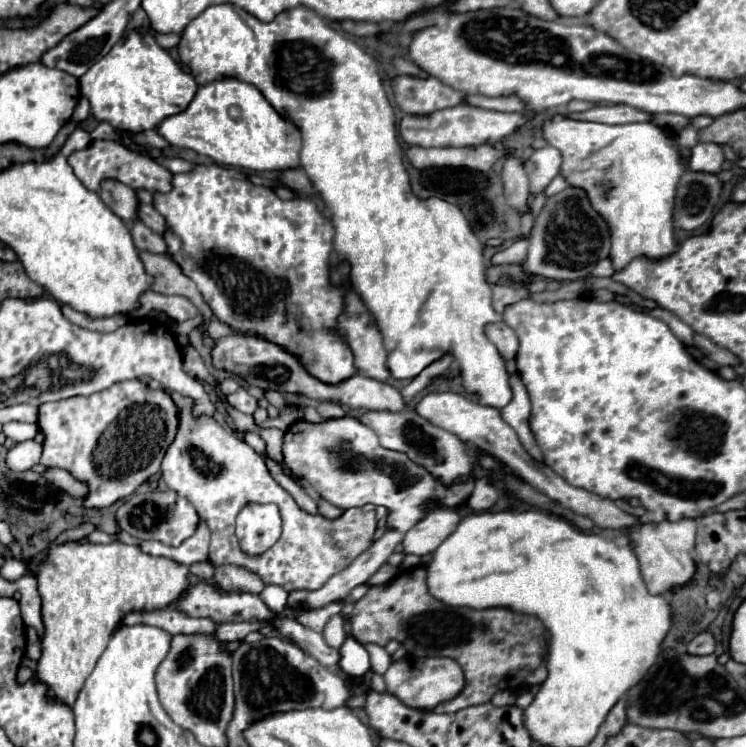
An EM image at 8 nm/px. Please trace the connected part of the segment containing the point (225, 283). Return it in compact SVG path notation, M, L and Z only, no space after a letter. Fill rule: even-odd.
M216 164L212 166L196 166L194 172L186 172L186 174L174 174L174 180L172 180L172 190L168 194L154 194L154 208L166 218L168 222L168 232L164 234L164 240L168 244L168 252L172 254L172 258L178 262L178 266L182 268L182 272L186 276L190 276L196 284L198 284L198 290L202 292L204 300L210 304L214 316L226 324L230 324L238 334L258 334L282 348L286 348L290 354L298 356L300 362L306 366L306 370L316 376L318 380L322 382L328 382L328 384L338 384L350 376L356 374L356 368L352 364L352 352L348 348L348 344L342 340L342 338L336 338L332 334L328 334L328 330L336 324L336 318L338 314L342 312L344 308L344 302L342 302L342 296L344 296L344 290L342 288L336 288L336 286L330 286L330 280L328 280L328 274L330 274L330 252L332 252L332 238L334 238L334 228L330 224L330 220L326 220L318 208L314 206L314 202L310 198L292 198L292 200L280 200L270 188L266 186L254 186L252 182L248 182L244 178L244 174L236 172L236 170L226 170L226 168L220 168Z

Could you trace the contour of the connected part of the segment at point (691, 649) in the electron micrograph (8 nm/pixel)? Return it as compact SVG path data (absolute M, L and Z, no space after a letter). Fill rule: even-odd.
M702 632L702 634L698 634L698 636L688 644L686 652L688 652L688 654L696 654L696 656L704 656L704 654L712 654L712 652L714 652L714 646L716 646L714 636L712 636L710 632Z

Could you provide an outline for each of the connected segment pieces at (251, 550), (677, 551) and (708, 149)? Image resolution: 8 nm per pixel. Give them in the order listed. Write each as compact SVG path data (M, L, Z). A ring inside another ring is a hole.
M250 504L236 518L236 536L244 554L260 555L272 548L282 534L276 504Z
M680 520L680 522L660 522L648 524L642 522L632 528L632 540L636 544L636 556L640 562L640 570L644 582L652 594L664 594L674 586L686 584L694 576L694 538L696 538L696 520Z
M696 144L690 150L690 158L688 158L688 168L690 170L698 170L698 172L712 172L718 174L722 170L722 162L724 162L724 152L720 144Z

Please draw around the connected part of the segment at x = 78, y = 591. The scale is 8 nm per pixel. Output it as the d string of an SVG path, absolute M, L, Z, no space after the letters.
M118 540L110 544L68 542L62 546L52 546L48 550L48 560L38 568L44 636L40 640L42 656L36 662L34 680L48 688L48 698L56 698L72 706L78 698L78 692L84 686L84 680L94 670L98 658L106 650L106 644L110 642L114 630L120 626L124 616L130 612L162 610L174 604L186 588L188 588L188 566L170 558L148 556L140 552L138 546L128 546Z

